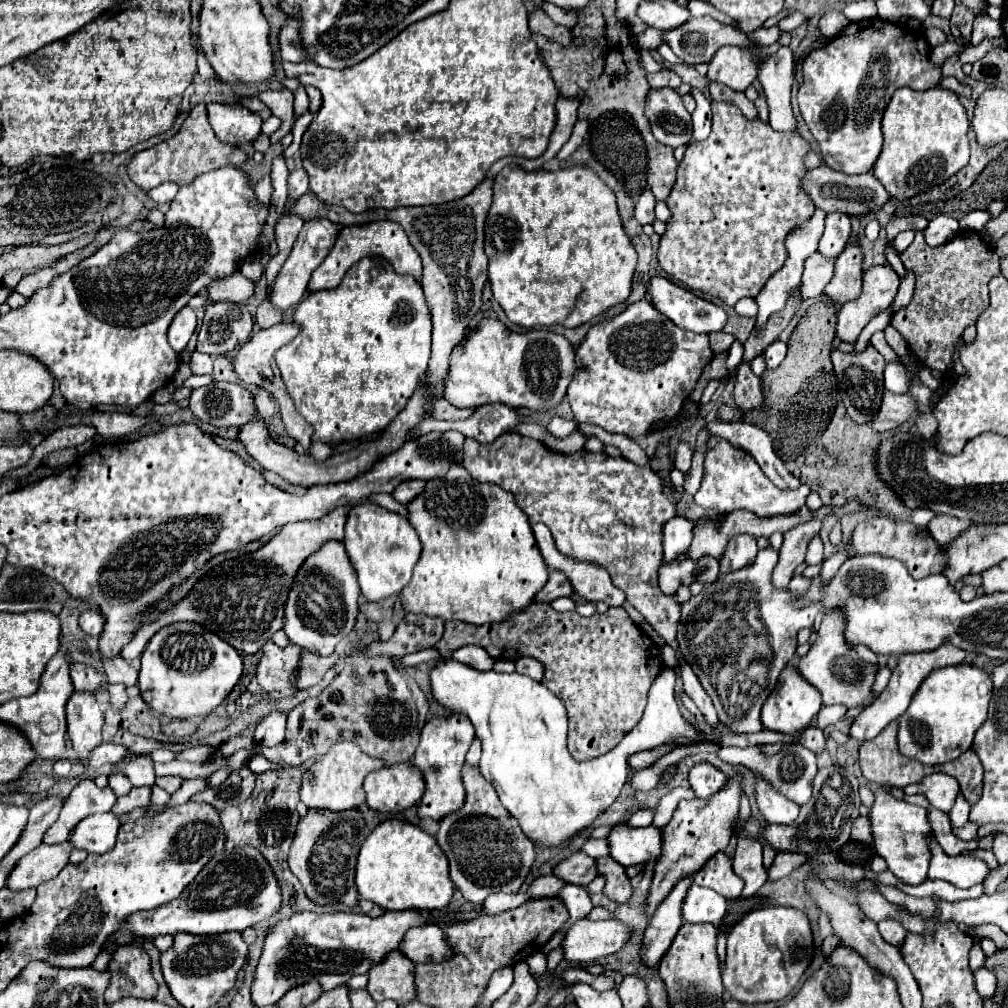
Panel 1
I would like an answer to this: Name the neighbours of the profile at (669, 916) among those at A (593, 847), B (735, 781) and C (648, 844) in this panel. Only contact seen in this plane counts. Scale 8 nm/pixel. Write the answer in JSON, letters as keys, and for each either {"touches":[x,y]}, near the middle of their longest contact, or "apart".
{"A":"apart","B":{"touches":[669,892]},"C":"apart"}

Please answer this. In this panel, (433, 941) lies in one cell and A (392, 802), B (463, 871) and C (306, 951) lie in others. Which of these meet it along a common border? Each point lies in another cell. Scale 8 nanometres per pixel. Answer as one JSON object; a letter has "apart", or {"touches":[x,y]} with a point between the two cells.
{"A":"apart","B":"apart","C":{"touches":[406,932]}}

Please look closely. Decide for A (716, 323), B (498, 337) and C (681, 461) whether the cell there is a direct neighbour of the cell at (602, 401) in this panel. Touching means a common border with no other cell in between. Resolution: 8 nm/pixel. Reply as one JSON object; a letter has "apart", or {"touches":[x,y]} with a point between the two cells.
{"A":{"touches":[673,321]},"B":{"touches":[573,374]},"C":"apart"}

